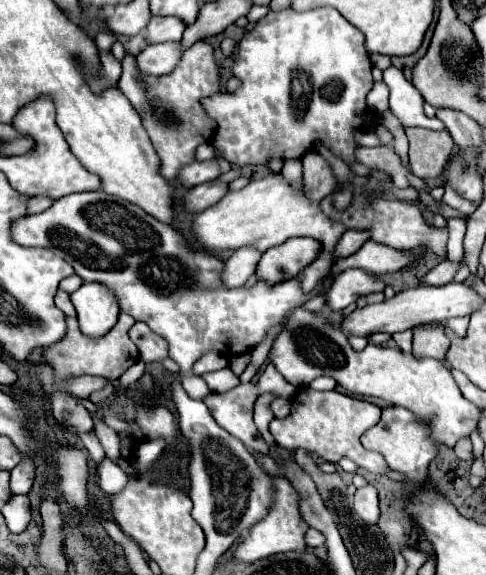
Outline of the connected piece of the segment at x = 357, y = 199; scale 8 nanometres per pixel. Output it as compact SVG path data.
M320 145L318 151L327 161L329 161L333 174L342 184L352 184L354 188L354 198L352 204L346 210L336 210L334 208L334 196L326 196L320 206L324 210L326 216L344 222L350 230L370 230L372 232L372 240L398 248L398 250L410 250L410 248L432 248L434 254L444 256L446 254L446 242L448 242L448 228L432 228L426 224L424 216L420 214L420 208L412 202L400 202L400 200L376 200L376 202L368 202L368 198L362 194L362 180L350 172L348 165L339 157L335 156L329 149Z

